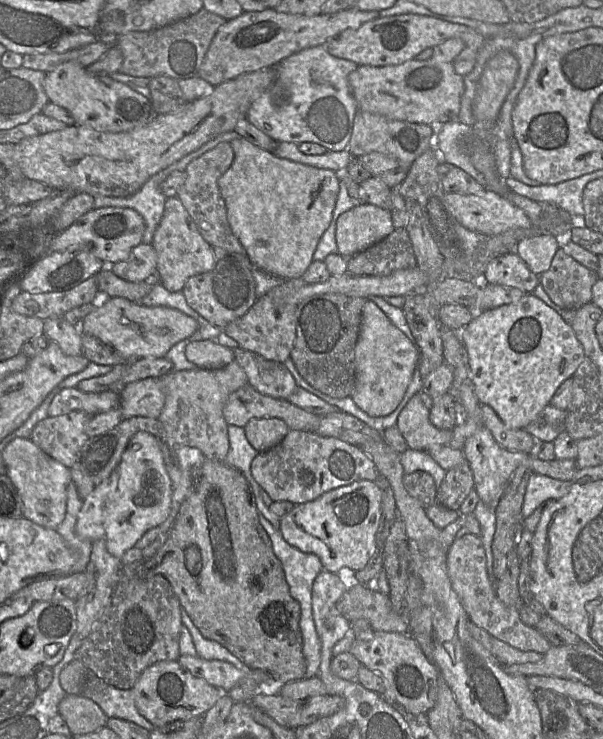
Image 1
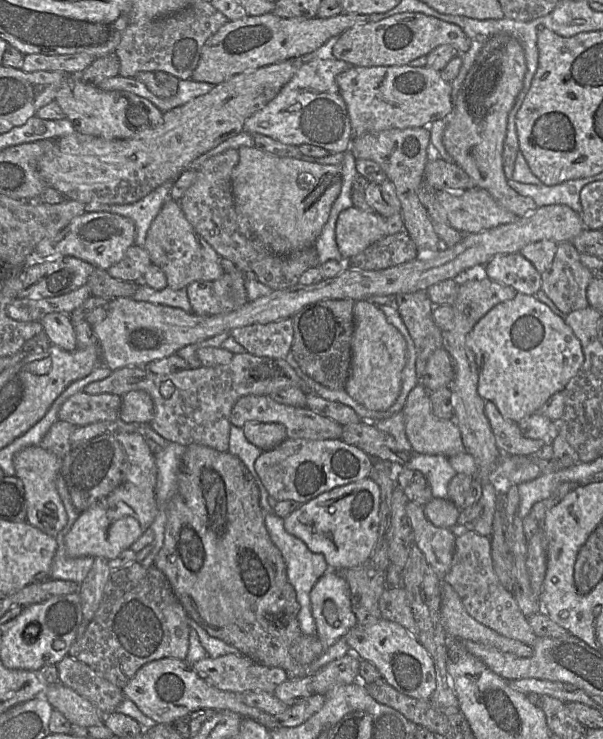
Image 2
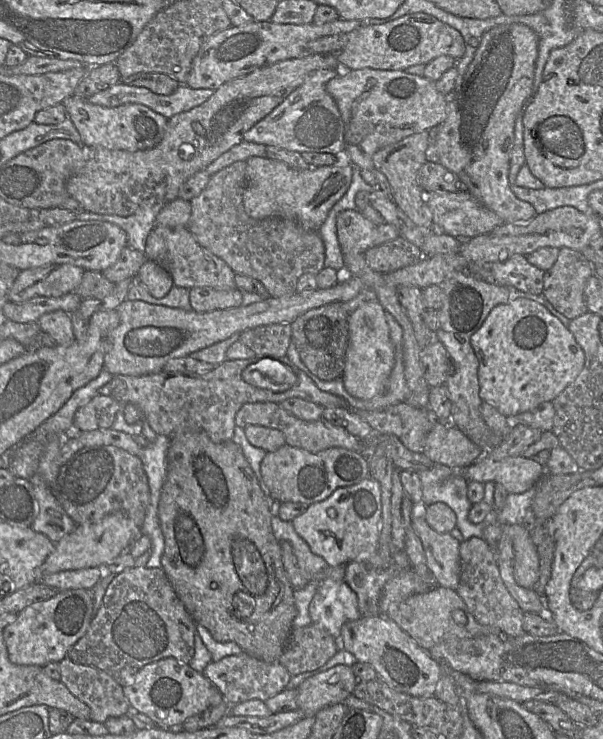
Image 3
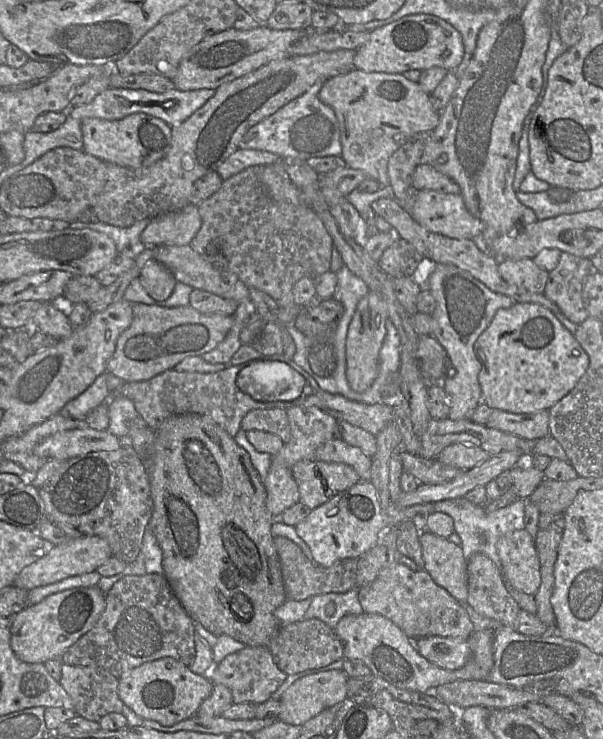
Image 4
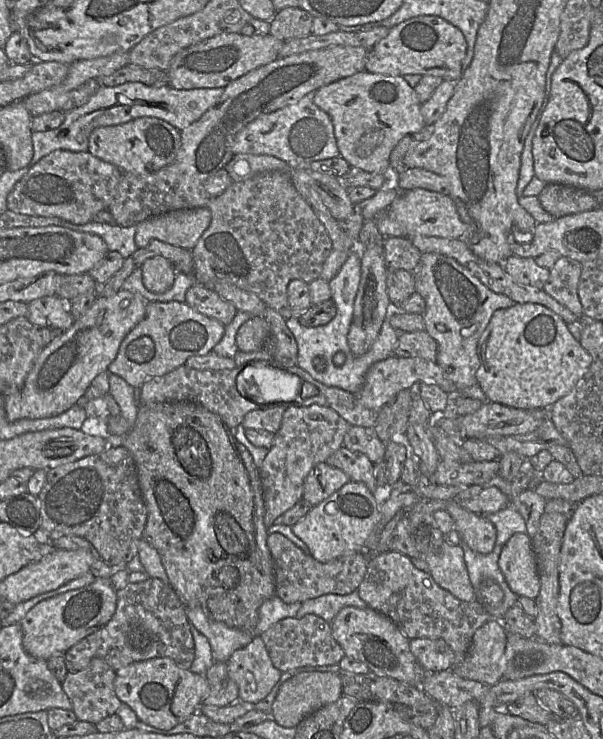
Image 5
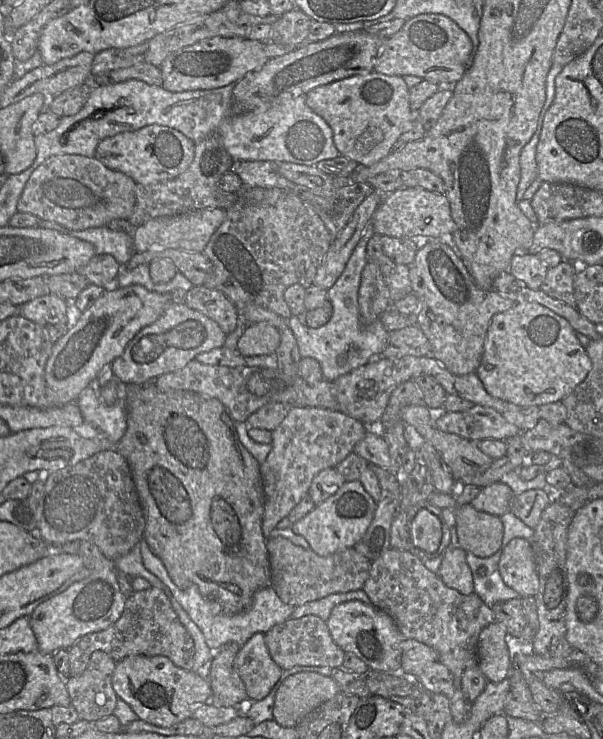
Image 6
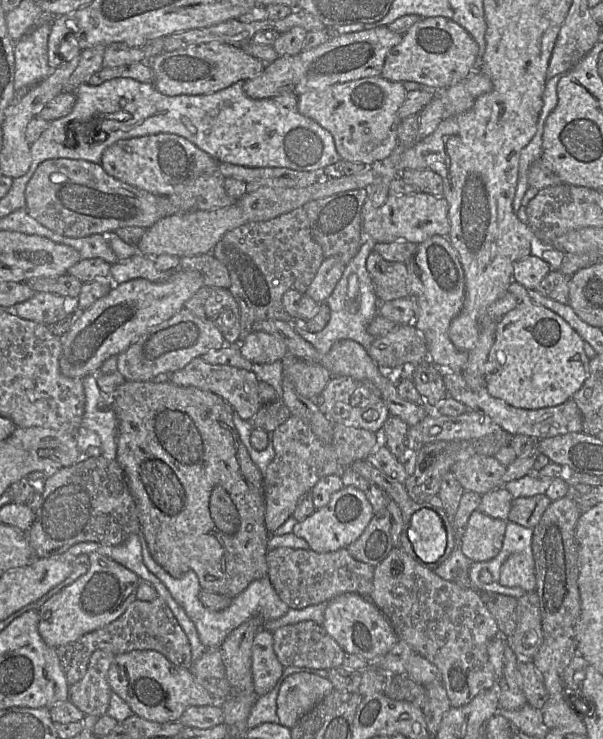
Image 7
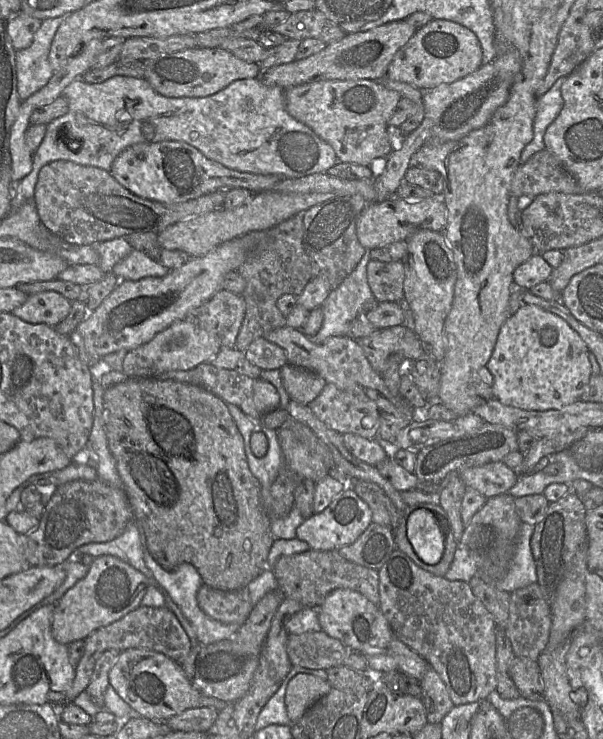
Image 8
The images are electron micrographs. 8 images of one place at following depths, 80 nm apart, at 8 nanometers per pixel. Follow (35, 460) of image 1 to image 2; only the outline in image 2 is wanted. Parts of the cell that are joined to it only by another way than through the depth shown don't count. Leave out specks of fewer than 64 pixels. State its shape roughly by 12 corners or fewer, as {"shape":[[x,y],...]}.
{"shape":[[41,446],[13,459],[26,521],[56,537],[68,517],[56,479],[62,459]]}

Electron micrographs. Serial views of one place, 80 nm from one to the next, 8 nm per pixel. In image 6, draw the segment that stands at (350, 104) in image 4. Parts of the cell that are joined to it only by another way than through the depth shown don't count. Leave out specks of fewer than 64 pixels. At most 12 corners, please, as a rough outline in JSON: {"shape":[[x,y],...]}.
{"shape":[[401,76],[317,87],[307,106],[340,155],[370,167],[417,113]]}

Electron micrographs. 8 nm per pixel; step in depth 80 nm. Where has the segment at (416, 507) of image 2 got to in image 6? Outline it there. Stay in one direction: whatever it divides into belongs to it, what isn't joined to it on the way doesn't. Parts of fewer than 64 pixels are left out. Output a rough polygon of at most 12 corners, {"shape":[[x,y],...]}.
{"shape":[[444,552],[437,575],[463,595],[474,593],[466,552]]}

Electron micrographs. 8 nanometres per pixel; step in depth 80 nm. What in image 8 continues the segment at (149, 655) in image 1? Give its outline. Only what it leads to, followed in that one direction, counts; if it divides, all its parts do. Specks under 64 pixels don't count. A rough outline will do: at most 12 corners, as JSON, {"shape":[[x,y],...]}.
{"shape":[[139,606],[84,639],[73,703],[107,650],[141,648],[181,664],[190,639],[166,606]]}

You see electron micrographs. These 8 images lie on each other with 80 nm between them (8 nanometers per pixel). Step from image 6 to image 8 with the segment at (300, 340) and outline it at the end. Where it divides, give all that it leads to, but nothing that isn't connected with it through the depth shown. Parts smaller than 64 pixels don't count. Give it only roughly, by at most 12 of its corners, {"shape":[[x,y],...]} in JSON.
{"shape":[[370,249],[321,306],[311,341],[350,336],[353,321],[377,306],[367,278]]}

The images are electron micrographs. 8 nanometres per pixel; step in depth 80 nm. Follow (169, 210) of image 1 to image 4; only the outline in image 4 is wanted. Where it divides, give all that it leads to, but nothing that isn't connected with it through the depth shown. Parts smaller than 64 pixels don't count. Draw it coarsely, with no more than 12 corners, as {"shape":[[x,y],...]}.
{"shape":[[190,244],[155,246],[154,260],[178,282],[238,303],[250,298],[233,272]]}

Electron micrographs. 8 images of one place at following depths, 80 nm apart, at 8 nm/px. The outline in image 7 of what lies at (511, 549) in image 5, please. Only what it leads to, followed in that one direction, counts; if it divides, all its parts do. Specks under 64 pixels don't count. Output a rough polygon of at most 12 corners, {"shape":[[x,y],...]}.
{"shape":[[523,553],[508,556],[500,584],[536,590],[534,559]]}

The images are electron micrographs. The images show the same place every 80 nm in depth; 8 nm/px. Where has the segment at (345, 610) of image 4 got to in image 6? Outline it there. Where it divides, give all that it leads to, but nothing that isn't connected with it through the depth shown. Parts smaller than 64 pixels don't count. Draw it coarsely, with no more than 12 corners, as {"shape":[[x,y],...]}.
{"shape":[[363,590],[331,594],[295,607],[290,619],[315,615],[326,622],[335,606],[372,605]]}

